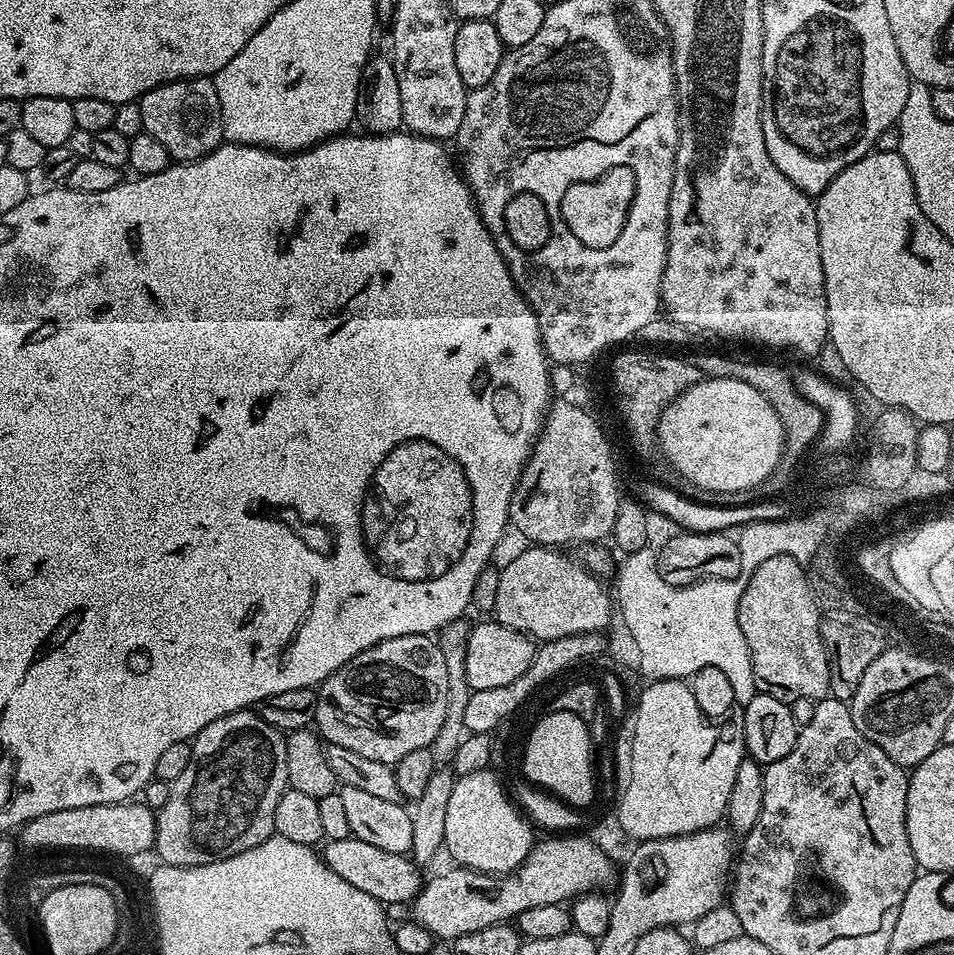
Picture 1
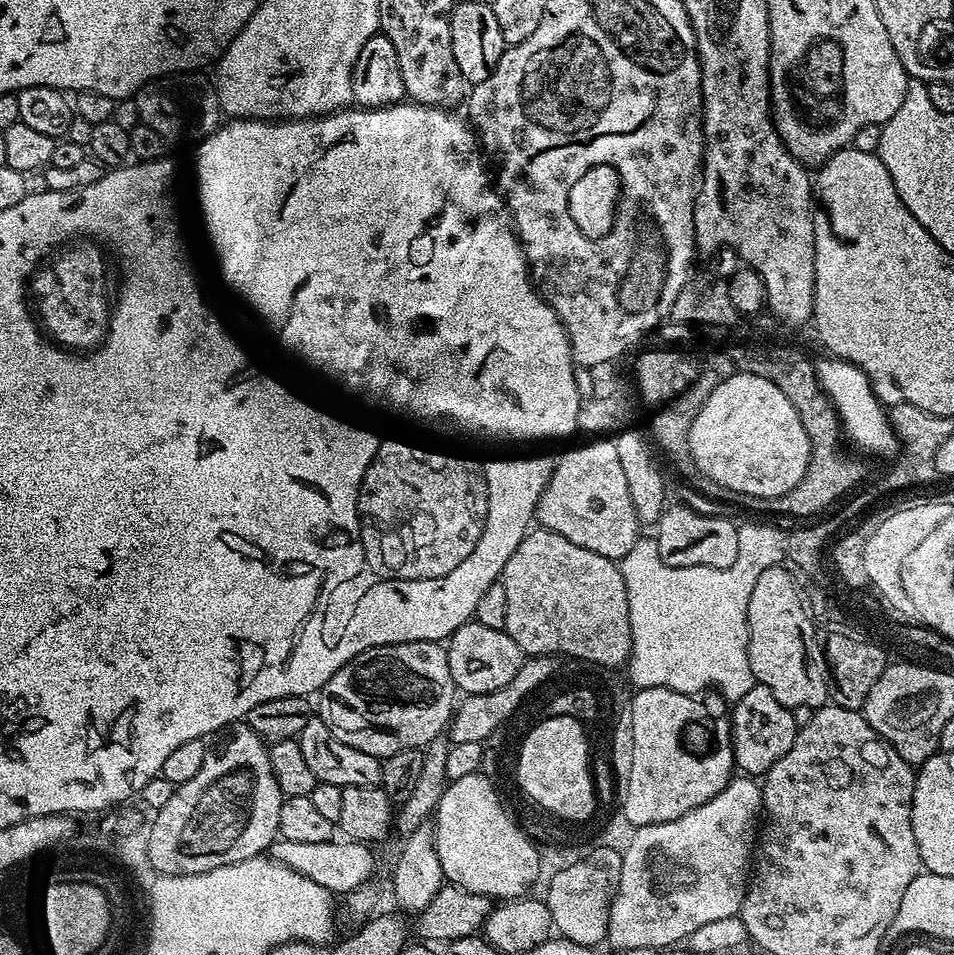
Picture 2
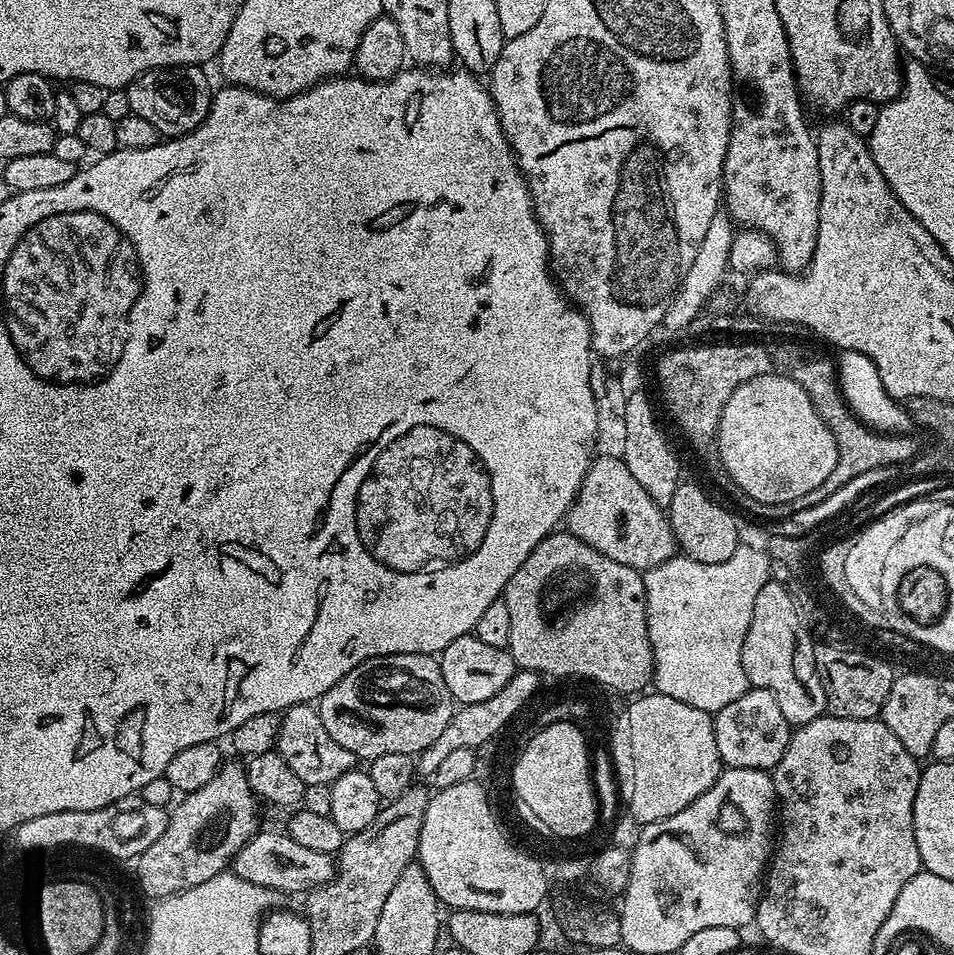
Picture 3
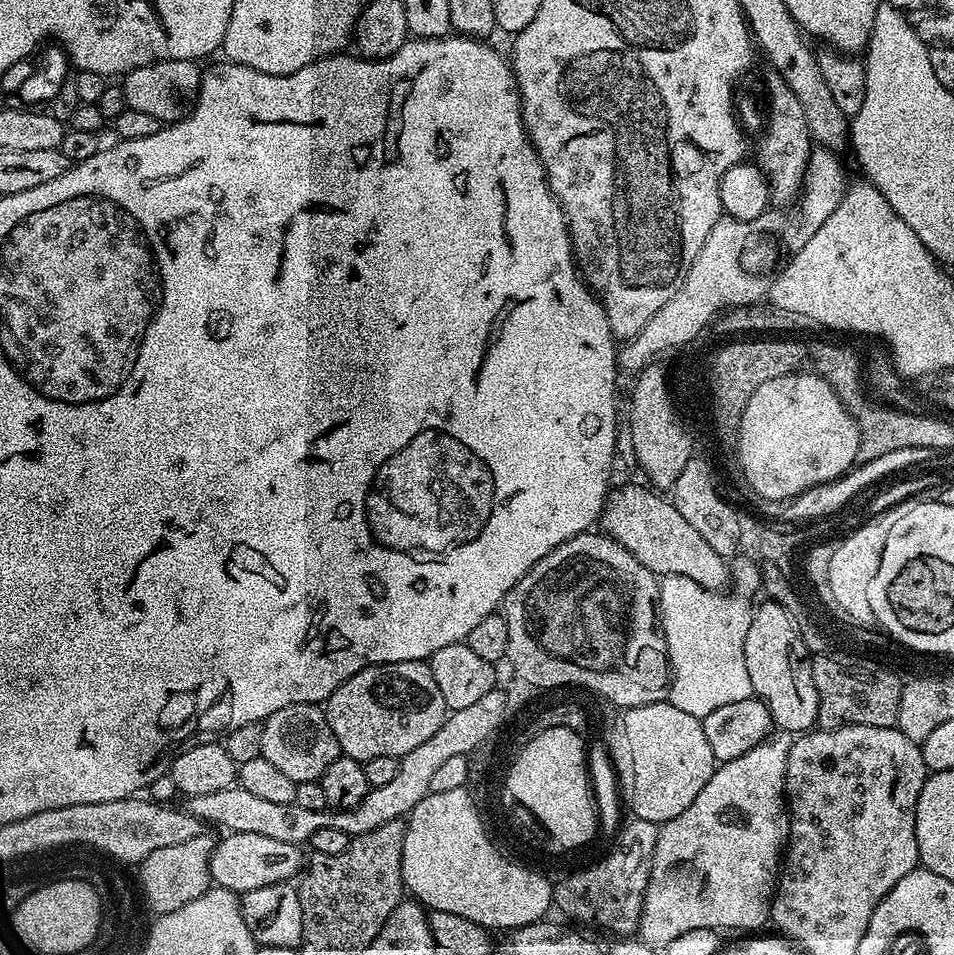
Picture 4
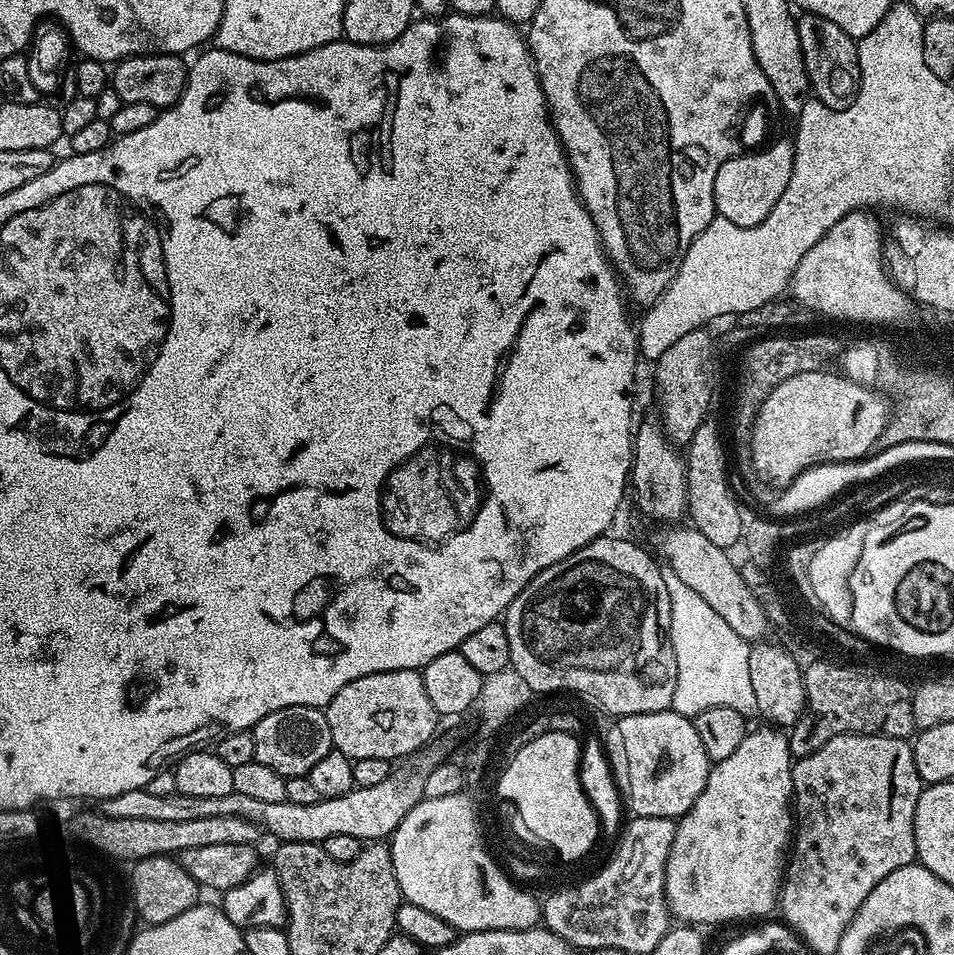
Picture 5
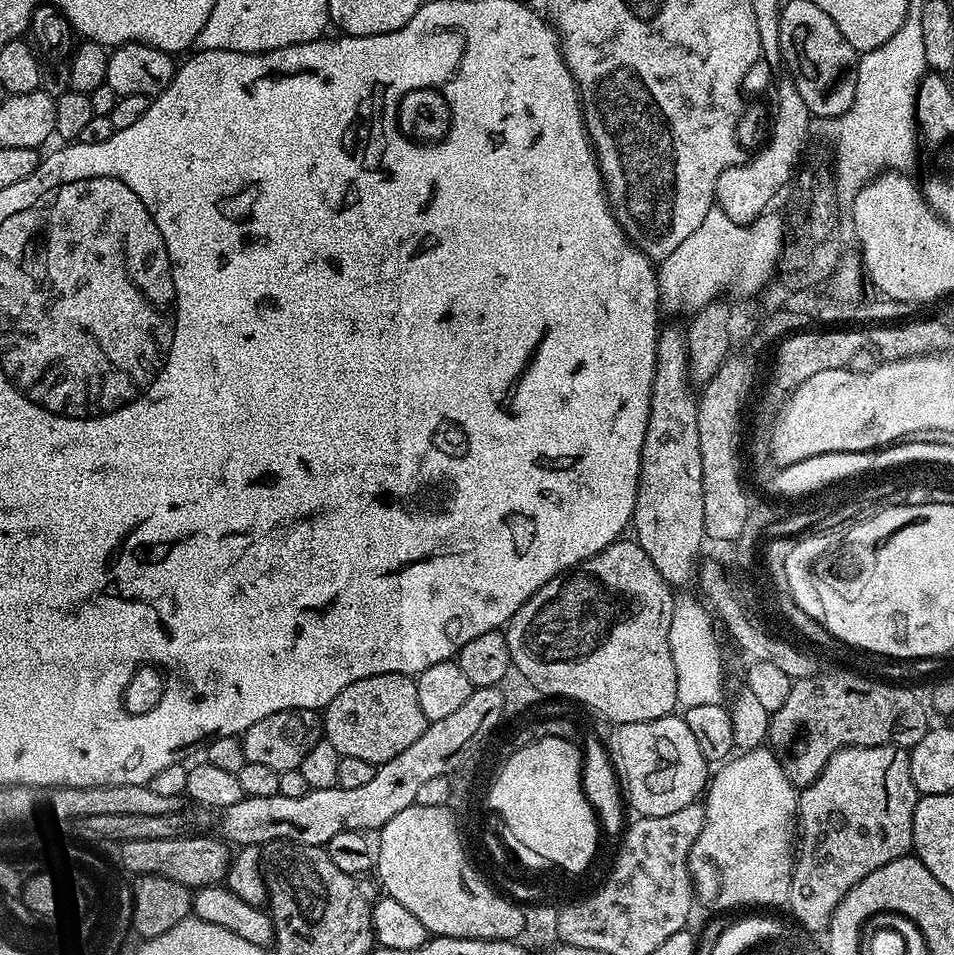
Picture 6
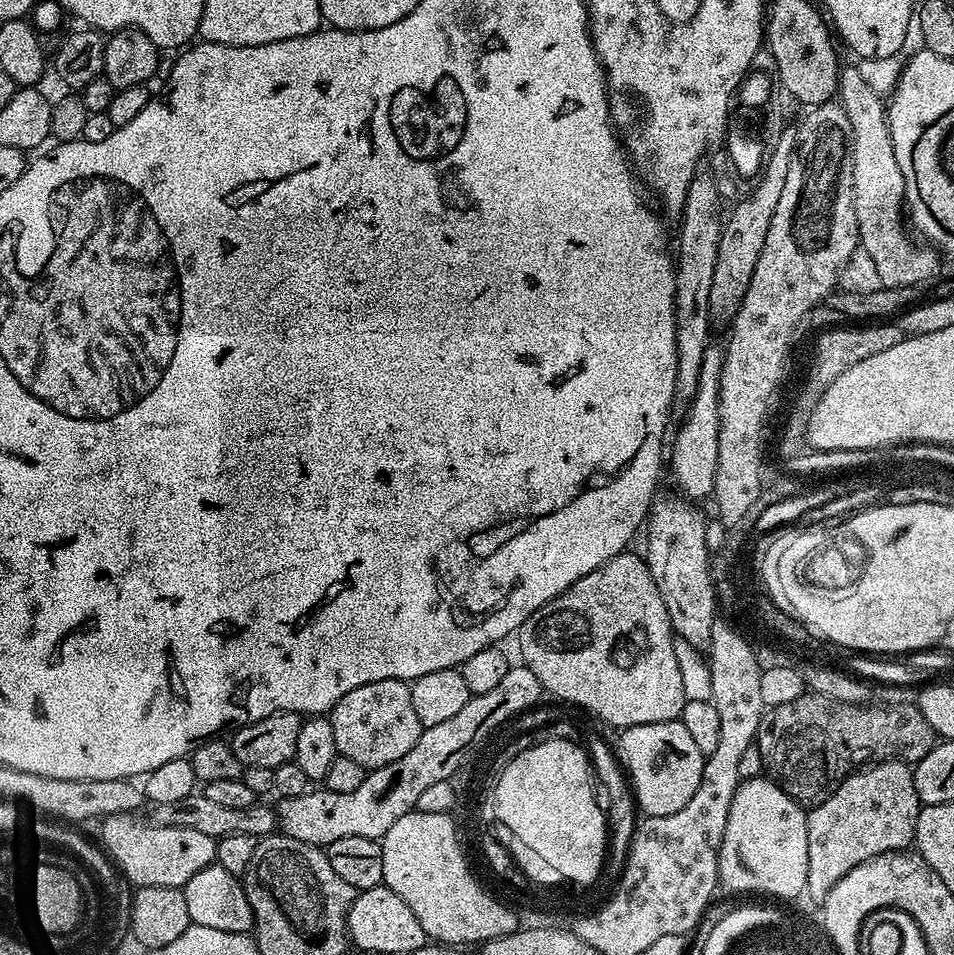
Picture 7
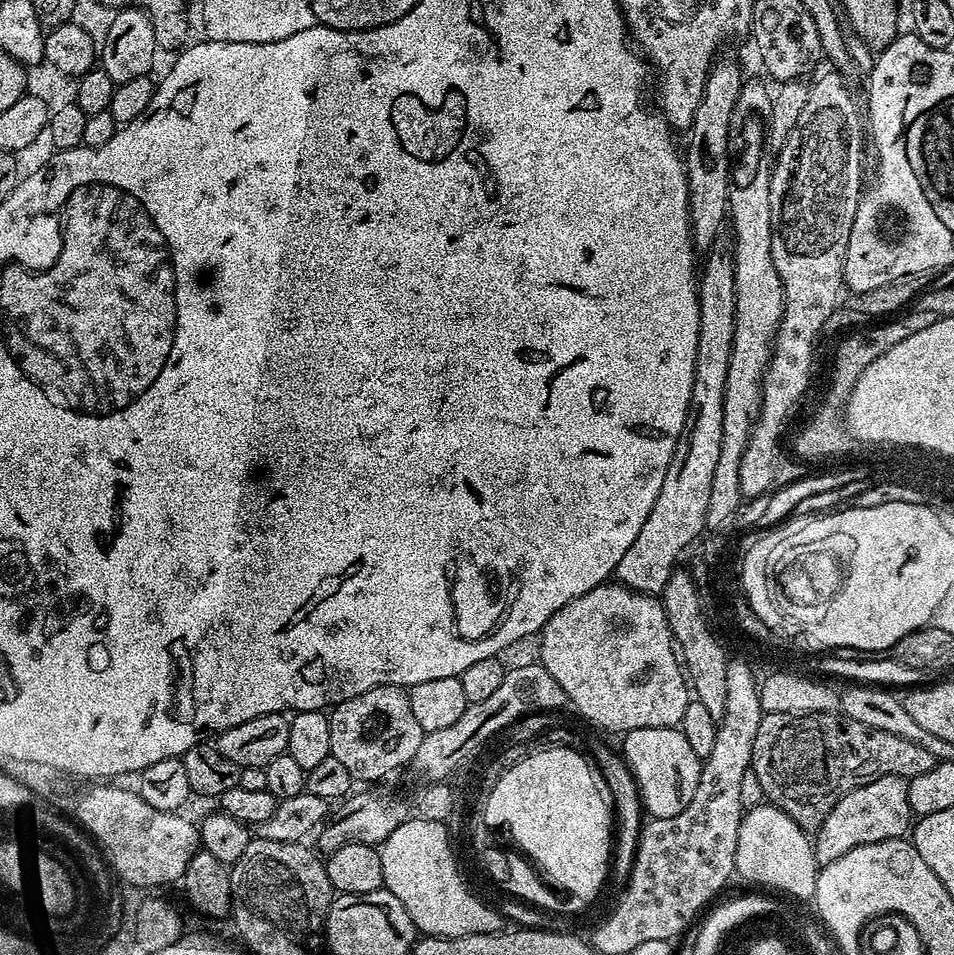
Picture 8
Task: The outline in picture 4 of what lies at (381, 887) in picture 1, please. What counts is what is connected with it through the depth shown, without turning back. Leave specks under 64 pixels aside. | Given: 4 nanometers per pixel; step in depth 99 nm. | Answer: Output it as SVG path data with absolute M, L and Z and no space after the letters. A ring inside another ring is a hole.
M231 832L221 835L217 839L214 850L208 859L208 872L212 875L212 884L218 888L225 888L237 894L243 894L250 890L258 890L258 886L270 886L291 881L301 871L301 849L290 842L278 842L277 839L266 838L263 834Z

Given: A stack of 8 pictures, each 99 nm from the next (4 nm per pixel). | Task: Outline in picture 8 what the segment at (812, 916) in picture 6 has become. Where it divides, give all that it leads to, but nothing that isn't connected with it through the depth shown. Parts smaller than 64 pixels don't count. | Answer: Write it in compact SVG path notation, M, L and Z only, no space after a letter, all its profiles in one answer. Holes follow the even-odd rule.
M877 776L868 784L850 790L826 814L820 828L814 832L816 863L823 866L842 858L858 846L866 846L883 840L899 840L909 831L914 813L908 797L908 780L902 776Z

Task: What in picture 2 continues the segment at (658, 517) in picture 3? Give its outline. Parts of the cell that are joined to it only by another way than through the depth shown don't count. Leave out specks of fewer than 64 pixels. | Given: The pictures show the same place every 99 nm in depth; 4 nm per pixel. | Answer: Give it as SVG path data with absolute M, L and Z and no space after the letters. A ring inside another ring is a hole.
M588 438L585 444L580 444L577 448L570 449L564 457L559 457L548 491L536 508L536 520L539 527L554 534L562 534L562 538L574 542L574 546L582 546L582 550L594 550L594 554L602 554L617 562L634 550L642 538L642 523L630 498L629 483L626 482L621 459L615 449L615 439Z

